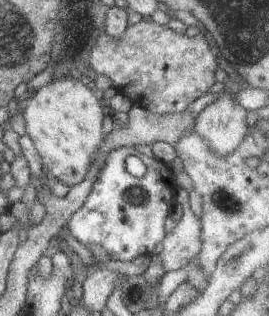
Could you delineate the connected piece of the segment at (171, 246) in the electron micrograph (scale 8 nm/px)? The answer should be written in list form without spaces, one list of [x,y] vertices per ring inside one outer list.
[[[184,206],[183,214],[174,229],[162,240],[163,250],[158,254],[164,272],[173,272],[188,265],[202,248],[201,220],[191,208]]]

